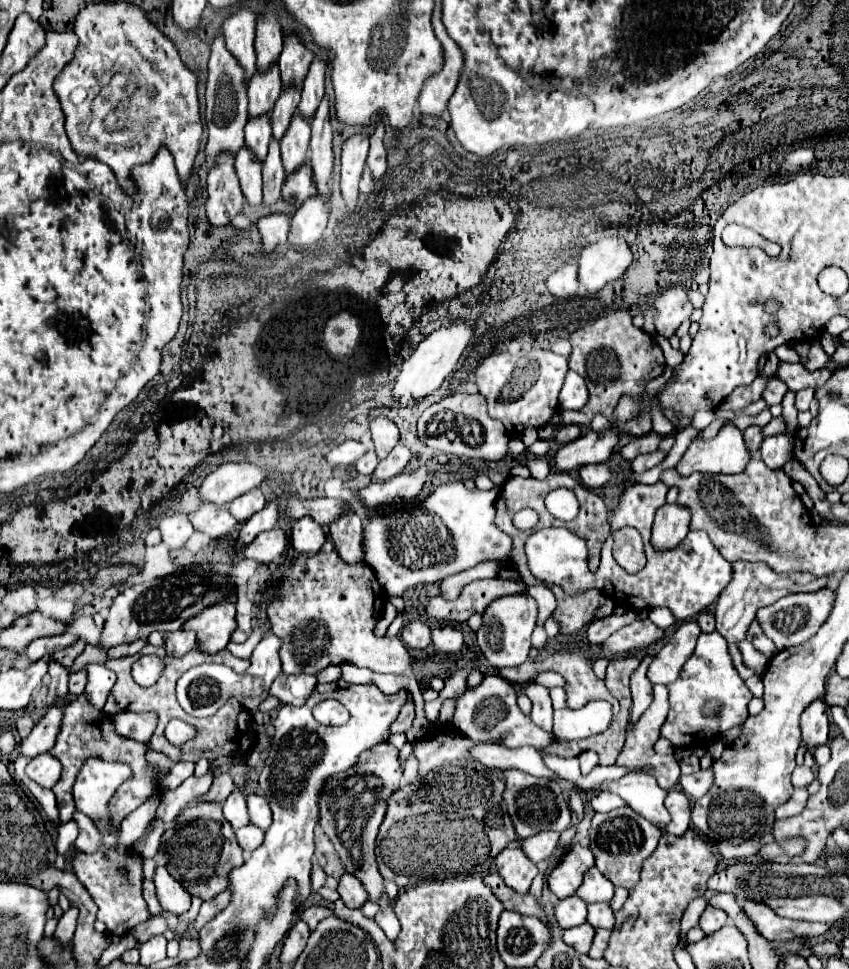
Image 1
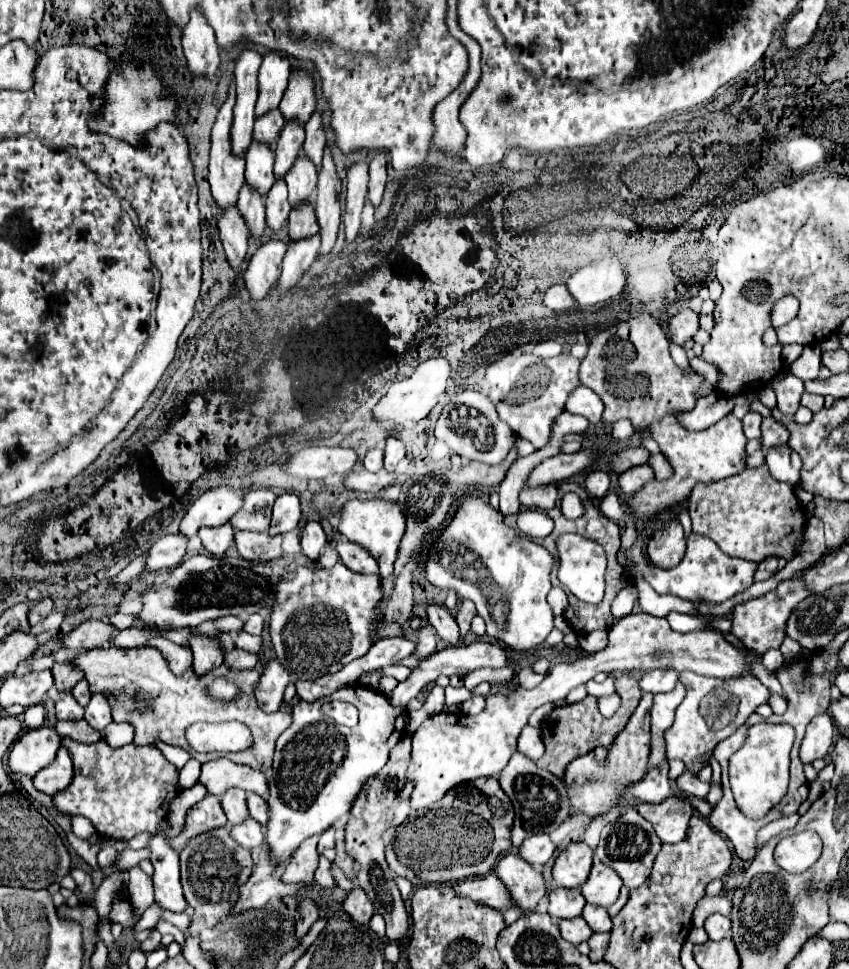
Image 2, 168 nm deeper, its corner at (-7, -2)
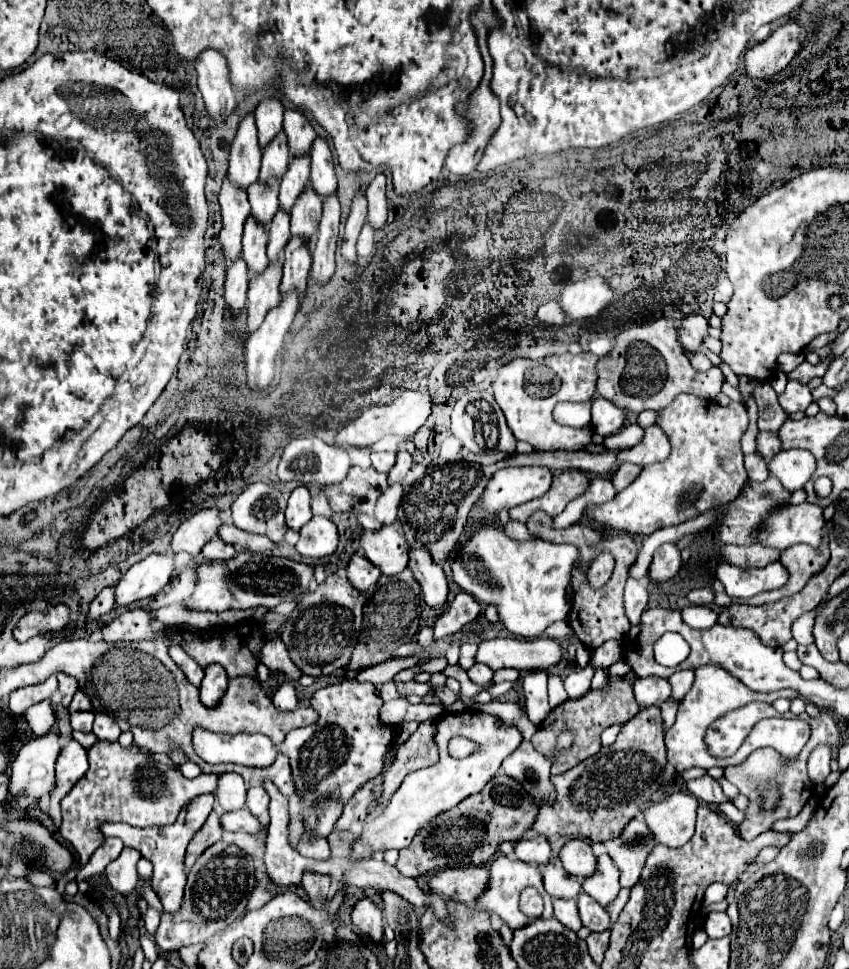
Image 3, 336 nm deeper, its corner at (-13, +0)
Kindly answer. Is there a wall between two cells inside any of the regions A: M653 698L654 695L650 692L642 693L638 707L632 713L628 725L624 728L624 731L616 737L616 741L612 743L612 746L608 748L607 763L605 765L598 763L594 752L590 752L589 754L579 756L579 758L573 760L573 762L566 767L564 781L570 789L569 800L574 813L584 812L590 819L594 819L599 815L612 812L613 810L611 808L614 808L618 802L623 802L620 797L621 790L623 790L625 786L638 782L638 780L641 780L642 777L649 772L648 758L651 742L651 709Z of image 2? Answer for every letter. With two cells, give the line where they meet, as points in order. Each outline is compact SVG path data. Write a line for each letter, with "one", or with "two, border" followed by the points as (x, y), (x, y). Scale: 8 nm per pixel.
A: one

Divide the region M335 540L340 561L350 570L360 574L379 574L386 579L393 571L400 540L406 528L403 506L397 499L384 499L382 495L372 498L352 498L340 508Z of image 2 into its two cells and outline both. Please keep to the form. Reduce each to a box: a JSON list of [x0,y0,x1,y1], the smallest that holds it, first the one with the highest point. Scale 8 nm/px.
[[336,495,406,579],[335,537,379,574]]

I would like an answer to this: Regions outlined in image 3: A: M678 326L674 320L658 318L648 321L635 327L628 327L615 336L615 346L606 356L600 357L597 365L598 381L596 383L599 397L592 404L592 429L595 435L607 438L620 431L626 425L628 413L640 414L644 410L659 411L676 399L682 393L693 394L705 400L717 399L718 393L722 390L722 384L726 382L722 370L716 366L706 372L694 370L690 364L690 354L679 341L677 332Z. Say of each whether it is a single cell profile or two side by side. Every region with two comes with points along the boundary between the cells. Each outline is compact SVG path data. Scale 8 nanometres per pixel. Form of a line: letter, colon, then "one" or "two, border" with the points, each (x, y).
A: two, border (599, 397), (605, 397), (629, 411)

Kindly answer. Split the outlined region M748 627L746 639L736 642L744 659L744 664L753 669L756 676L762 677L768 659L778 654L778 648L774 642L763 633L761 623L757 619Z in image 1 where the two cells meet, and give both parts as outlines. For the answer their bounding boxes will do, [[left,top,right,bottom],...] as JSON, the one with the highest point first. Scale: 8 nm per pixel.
[[746,619,778,659],[736,639,768,677]]

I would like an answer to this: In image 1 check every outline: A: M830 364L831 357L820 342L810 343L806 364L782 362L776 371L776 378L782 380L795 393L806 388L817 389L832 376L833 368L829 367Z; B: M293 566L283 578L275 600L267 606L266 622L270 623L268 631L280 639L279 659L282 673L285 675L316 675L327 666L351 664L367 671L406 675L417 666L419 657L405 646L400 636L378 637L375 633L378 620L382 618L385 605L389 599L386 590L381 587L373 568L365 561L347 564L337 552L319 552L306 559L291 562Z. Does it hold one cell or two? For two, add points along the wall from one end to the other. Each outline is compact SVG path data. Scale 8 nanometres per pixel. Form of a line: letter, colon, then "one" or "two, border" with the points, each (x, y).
A: two, border (804, 364), (809, 370), (828, 367)
B: one

